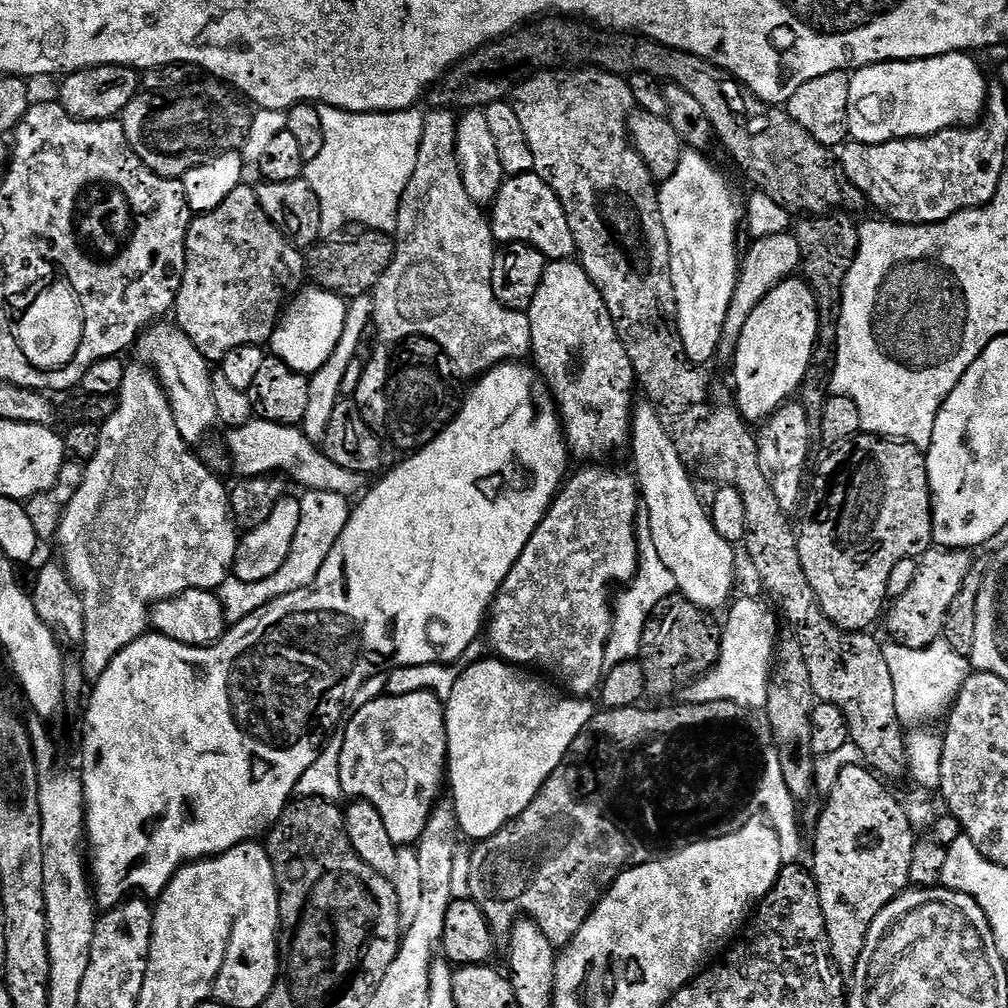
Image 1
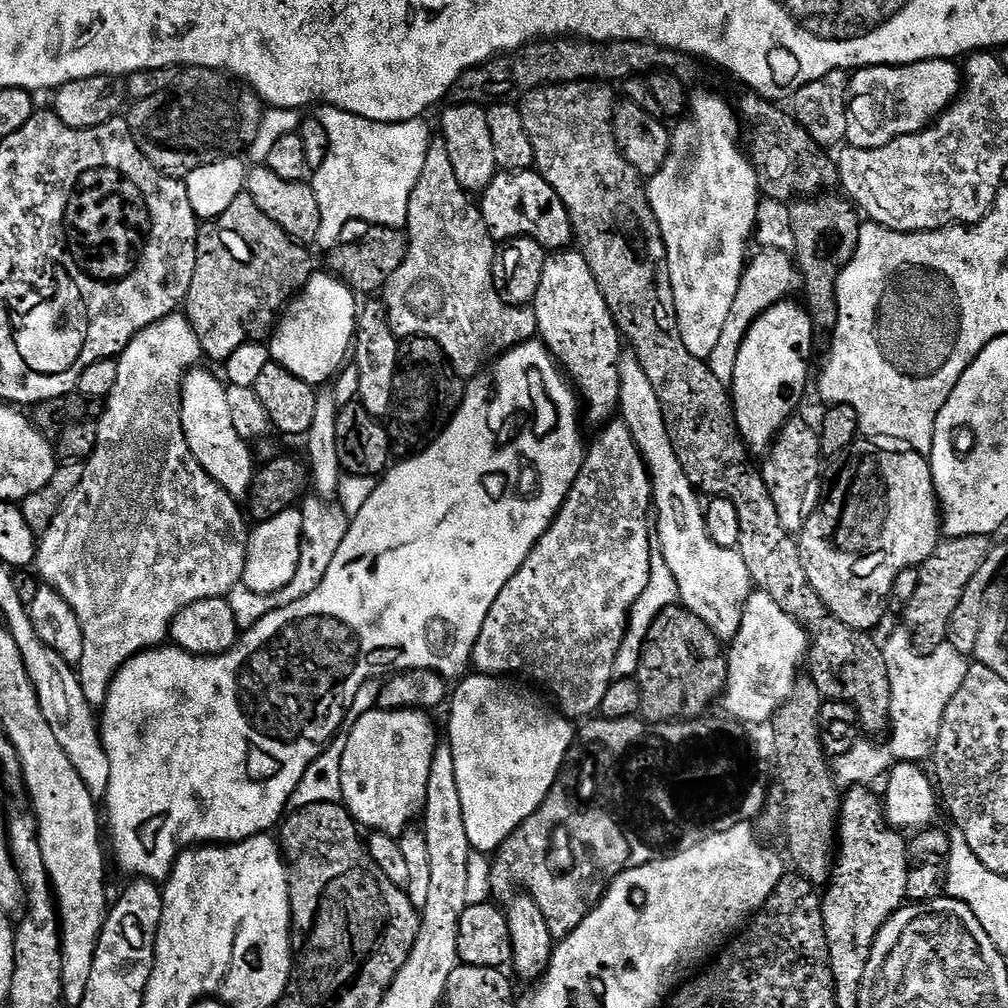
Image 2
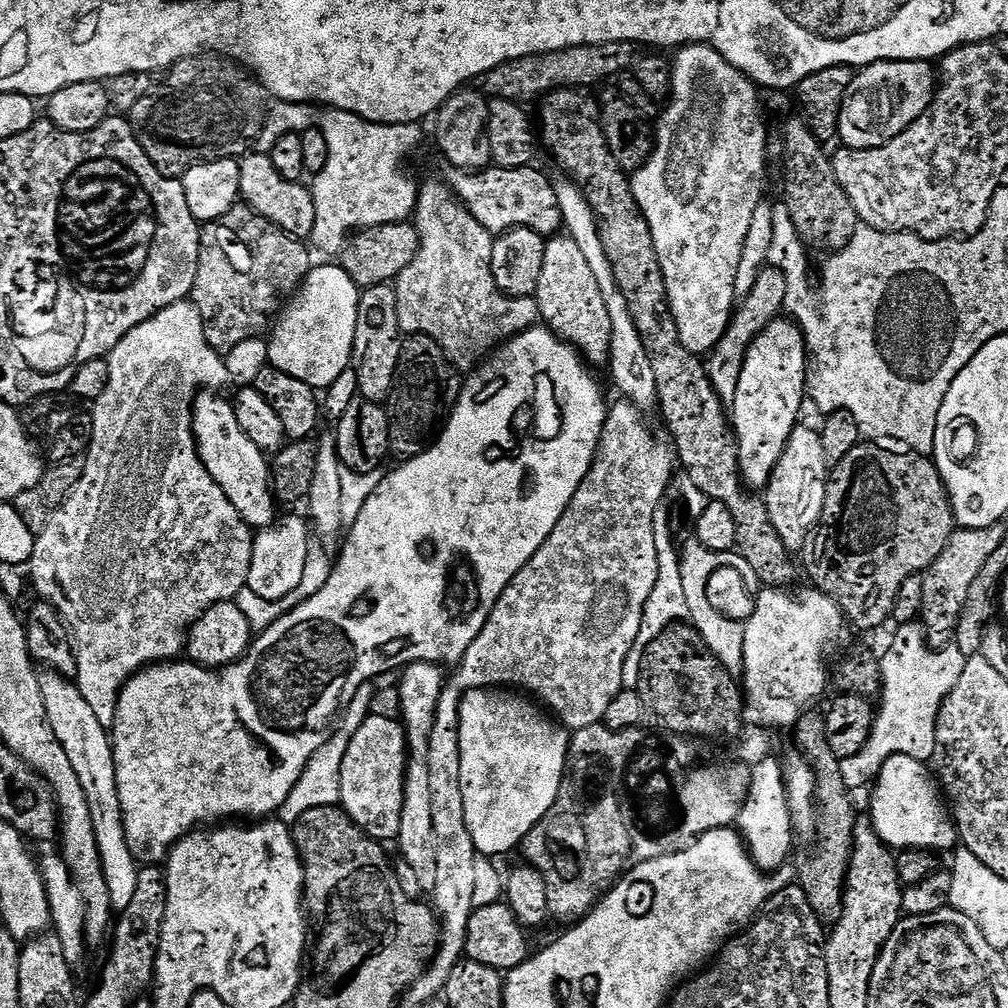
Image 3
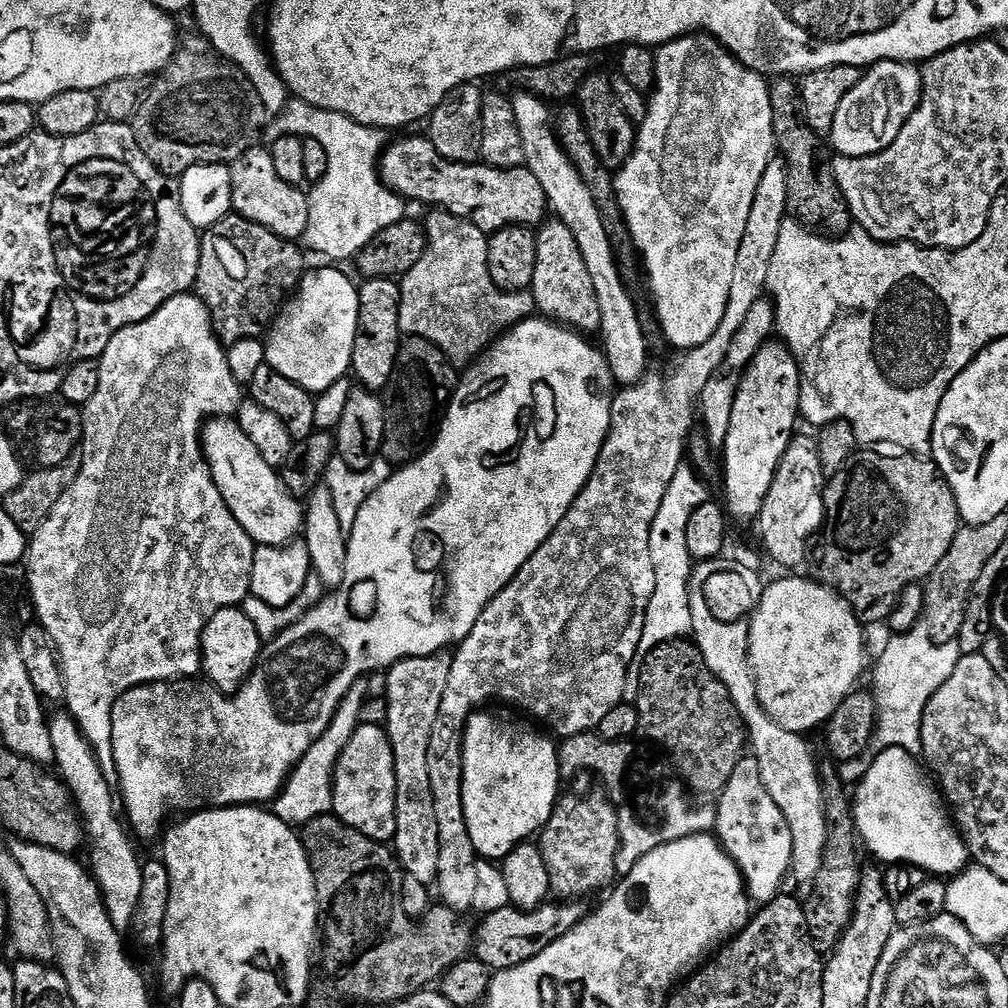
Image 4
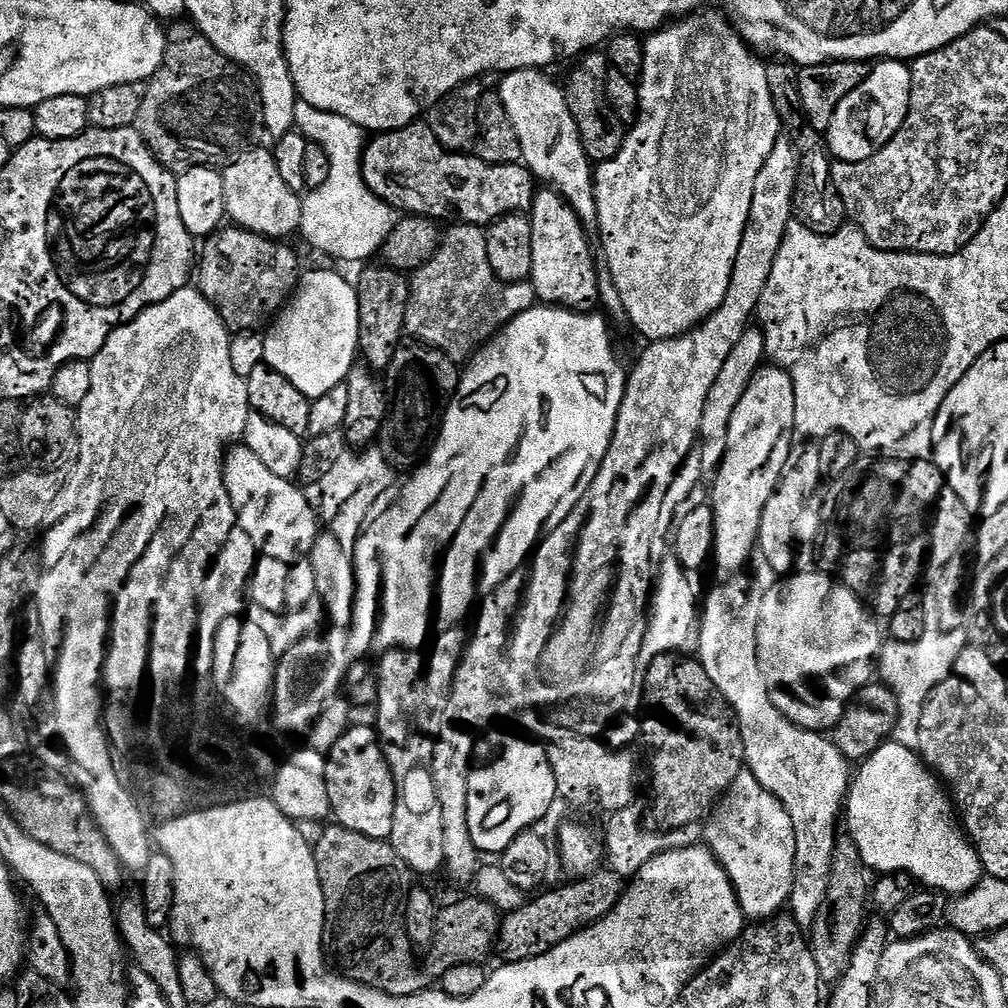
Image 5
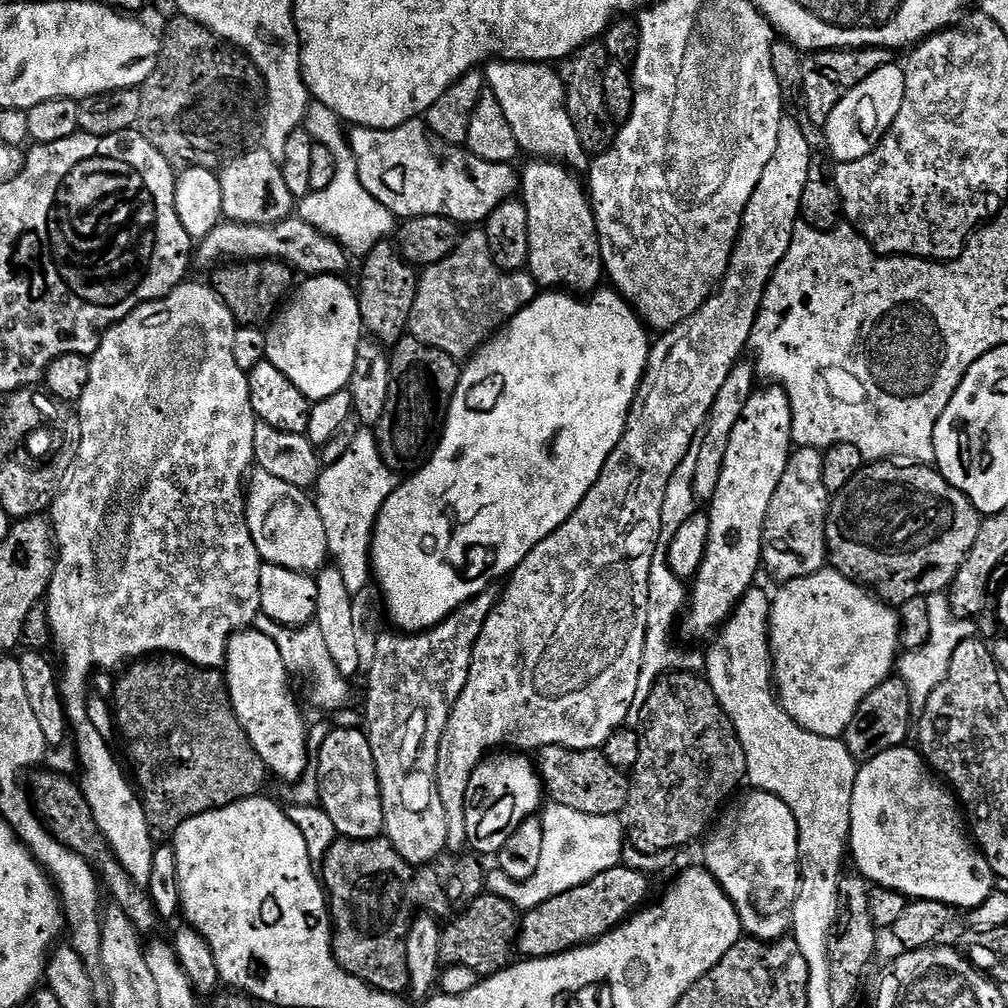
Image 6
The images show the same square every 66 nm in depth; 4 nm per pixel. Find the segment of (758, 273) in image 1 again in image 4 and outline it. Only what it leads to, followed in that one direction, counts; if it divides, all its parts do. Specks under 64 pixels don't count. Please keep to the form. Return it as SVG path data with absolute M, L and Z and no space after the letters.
M761 298L750 306L750 314L746 314L746 319L742 321L742 326L738 329L738 334L730 338L730 350L726 350L726 358L714 374L710 374L710 382L706 382L702 389L698 401L698 416L704 419L704 432L707 443L713 449L723 449L726 442L726 434L730 434L730 418L734 415L734 398L738 394L740 380L744 376L744 371L750 366L754 354L763 344L769 343L776 332L776 306L771 299Z

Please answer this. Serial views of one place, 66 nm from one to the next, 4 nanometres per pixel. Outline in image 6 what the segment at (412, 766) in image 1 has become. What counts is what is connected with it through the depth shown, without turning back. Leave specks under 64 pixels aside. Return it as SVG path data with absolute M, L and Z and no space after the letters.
M338 727L331 729L332 733L320 744L320 757L316 760L314 775L320 787L319 807L324 808L328 820L337 828L339 835L345 840L374 840L384 830L384 793L378 774L376 759L367 735L361 729L351 728L342 730Z

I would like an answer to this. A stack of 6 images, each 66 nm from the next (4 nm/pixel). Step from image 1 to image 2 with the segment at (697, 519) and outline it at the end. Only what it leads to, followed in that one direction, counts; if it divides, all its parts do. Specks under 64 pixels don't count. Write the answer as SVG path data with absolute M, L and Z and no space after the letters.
M631 350L621 351L618 378L619 411L652 475L654 512L660 515L654 520L654 536L664 564L677 584L679 603L700 616L717 638L730 642L737 634L744 604L754 588L746 562L742 562L739 550L718 546L704 529L704 514L701 505L696 505L697 489L686 478L678 454L674 454L658 394L654 394L654 386L650 386L650 378L646 378L646 370L642 370L642 362L638 362Z

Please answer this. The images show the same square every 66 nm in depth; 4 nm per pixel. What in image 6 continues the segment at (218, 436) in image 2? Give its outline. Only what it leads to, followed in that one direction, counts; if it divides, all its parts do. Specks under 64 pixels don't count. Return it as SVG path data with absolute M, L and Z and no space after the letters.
M253 471L246 484L244 513L263 563L307 574L319 573L329 563L326 526L322 526L315 499L305 489L290 486L274 474Z

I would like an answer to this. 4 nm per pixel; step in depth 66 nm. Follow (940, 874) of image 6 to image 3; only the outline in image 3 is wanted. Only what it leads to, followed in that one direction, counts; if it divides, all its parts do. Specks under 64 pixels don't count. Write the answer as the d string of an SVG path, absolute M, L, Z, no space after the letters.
M895 756L885 762L874 781L870 823L893 850L937 850L950 847L952 840L954 844L953 825L946 819L945 805L936 801L937 785L928 784L930 772L924 768L921 761Z

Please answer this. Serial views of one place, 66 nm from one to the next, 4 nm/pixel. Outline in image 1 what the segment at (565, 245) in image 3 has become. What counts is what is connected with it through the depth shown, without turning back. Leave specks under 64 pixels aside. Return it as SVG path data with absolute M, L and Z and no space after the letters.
M575 259L554 260L549 263L544 272L542 282L538 286L538 294L534 294L534 302L528 307L527 316L530 322L530 334L532 335L532 346L530 349L531 359L534 361L534 367L541 376L544 377L544 383L548 385L548 391L552 393L552 399L556 401L558 415L564 425L564 438L568 441L568 450L573 457L576 456L580 462L600 462L603 456L608 456L611 452L616 452L619 448L627 449L632 438L632 409L634 399L632 400L632 391L637 391L638 381L636 372L632 369L630 358L626 354L623 342L618 338L616 327L612 321L612 312L606 308L606 302L603 301L602 294L594 286L594 282L586 274L586 270Z

